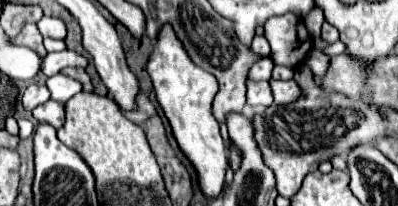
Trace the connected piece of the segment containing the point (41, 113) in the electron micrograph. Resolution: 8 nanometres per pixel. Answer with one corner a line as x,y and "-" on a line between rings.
48,100
46,104
34,108
32,114
34,114
34,118
36,118
38,122
50,124
50,126
54,126
56,130
64,124
64,104
62,104
62,102

